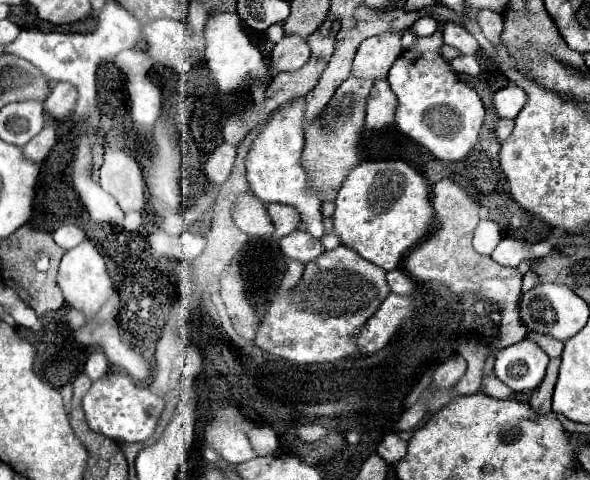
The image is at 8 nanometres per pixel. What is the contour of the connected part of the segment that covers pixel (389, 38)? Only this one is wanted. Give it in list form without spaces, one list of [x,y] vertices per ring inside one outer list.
[[[388,32],[366,38],[354,56],[350,74],[356,78],[370,78],[372,82],[386,80],[394,60],[402,54],[402,32]]]

